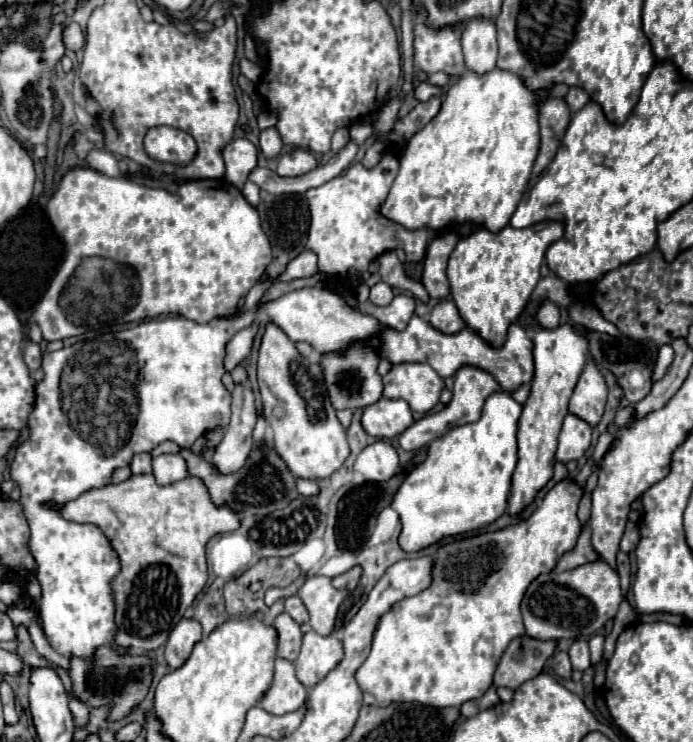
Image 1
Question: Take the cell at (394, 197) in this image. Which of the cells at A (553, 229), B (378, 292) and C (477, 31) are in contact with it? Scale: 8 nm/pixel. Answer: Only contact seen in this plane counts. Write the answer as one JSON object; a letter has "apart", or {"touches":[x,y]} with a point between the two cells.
{"A":{"touches":[490,229]},"B":"apart","C":{"touches":[481,73]}}

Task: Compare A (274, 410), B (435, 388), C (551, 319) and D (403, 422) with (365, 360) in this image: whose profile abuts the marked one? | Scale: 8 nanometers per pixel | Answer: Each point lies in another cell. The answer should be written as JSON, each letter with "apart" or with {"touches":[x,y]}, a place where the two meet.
{"A":{"touches":[325,386]},"B":{"touches":[382,386]},"C":"apart","D":{"touches":[374,403]}}

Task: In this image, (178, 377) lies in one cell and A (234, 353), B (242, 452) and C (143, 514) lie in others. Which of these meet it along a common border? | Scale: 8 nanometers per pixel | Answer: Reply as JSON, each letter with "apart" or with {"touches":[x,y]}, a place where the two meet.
{"A":{"touches":[228,341]},"B":{"touches":[230,411]},"C":{"touches":[111,547]}}

